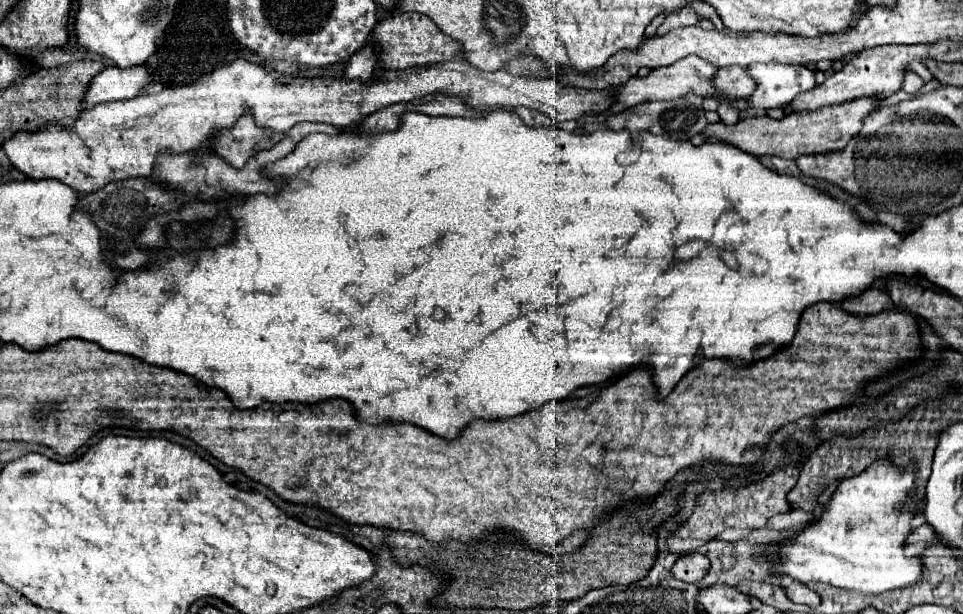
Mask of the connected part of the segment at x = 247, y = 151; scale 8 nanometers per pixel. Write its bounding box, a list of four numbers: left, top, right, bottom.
[212,115,284,169]

